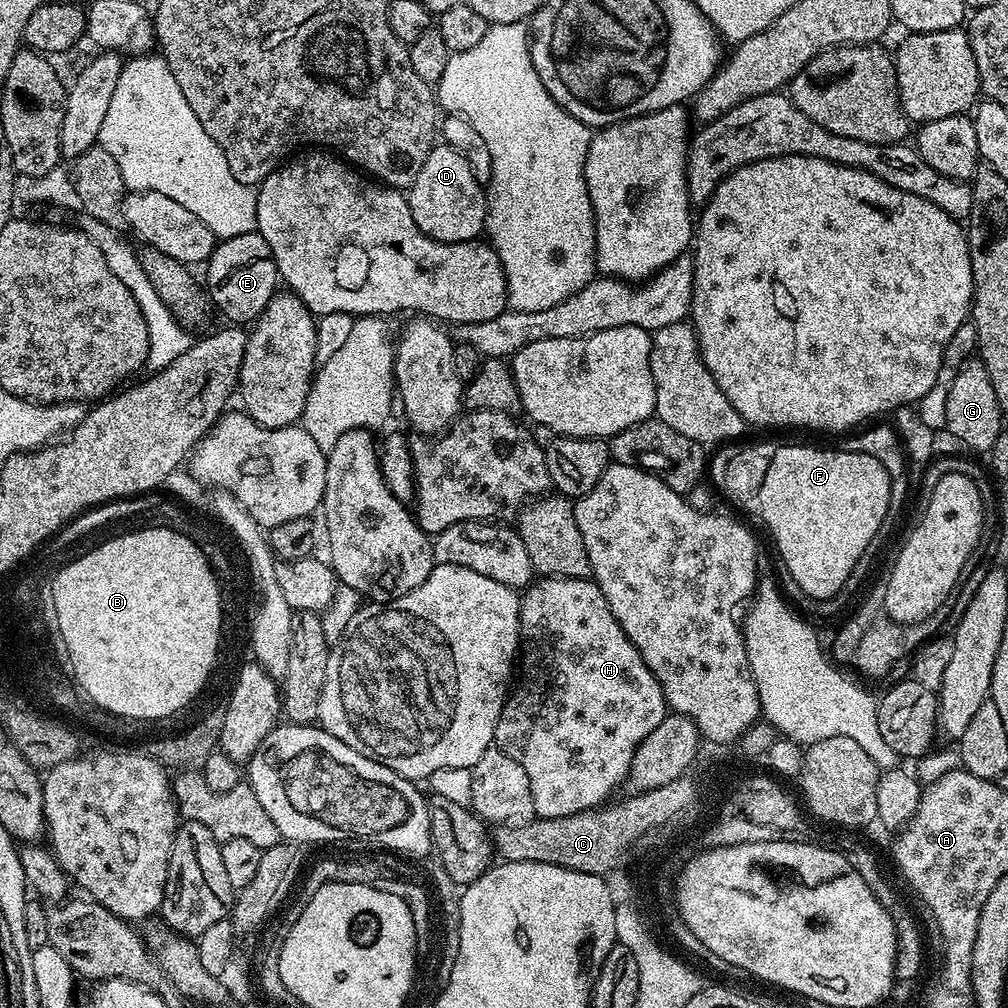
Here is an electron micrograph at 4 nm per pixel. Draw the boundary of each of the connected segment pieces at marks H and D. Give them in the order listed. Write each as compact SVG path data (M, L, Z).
M546 576L529 584L523 589L520 598L520 635L522 637L522 663L518 668L518 683L511 689L502 714L498 718L495 747L500 748L510 758L514 758L514 762L518 762L522 770L526 770L526 778L530 778L530 794L534 794L534 810L537 817L562 818L570 814L593 811L609 799L607 796L619 784L623 785L627 781L628 771L638 746L646 738L646 734L650 734L650 730L658 727L665 716L669 715L670 709L662 694L662 686L658 678L654 678L650 666L642 662L642 654L638 654L634 642L630 642L622 626L618 626L618 618L614 618L602 590L591 578L579 580L578 578Z
M437 143L430 150L406 195L418 230L438 242L466 242L477 239L484 232L484 219L488 213L485 185L474 178L466 158L446 143Z

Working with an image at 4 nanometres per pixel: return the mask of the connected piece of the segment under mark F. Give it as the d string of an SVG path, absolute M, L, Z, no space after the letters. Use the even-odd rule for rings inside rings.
M787 444L780 446L780 456L776 456L776 464L772 464L772 472L768 472L768 480L764 480L764 516L768 516L768 521L763 524L766 532L772 535L772 540L776 543L776 548L780 551L779 563L790 570L791 577L802 586L802 590L816 601L830 600L832 597L841 595L845 591L845 584L850 578L855 564L862 557L863 552L870 544L870 540L881 535L880 527L884 524L884 519L888 516L888 507L894 503L892 494L892 483L878 458L870 458L870 454L861 452L842 452L835 447L832 448L807 448L804 444Z

